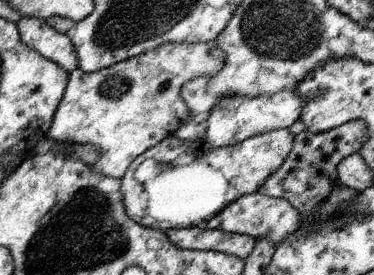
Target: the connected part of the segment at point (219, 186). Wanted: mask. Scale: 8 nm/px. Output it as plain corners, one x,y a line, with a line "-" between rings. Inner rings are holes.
279,129
232,147
216,148
204,140
191,142
168,136
145,152
146,159
156,159
158,167
132,165
122,178
128,215
142,227
163,232
196,227
243,195
258,192
262,183
282,167
294,138
289,129

